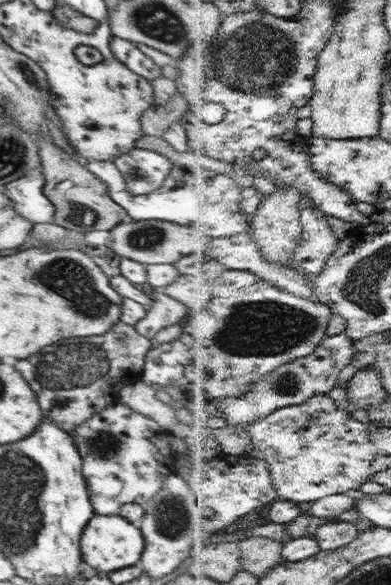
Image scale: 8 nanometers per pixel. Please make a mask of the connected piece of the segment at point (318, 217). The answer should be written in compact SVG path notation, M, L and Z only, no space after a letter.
M315 206L302 212L304 240L297 248L294 265L309 276L325 272L329 260L340 250L342 241L337 238L333 226L325 222L325 217L325 213Z

